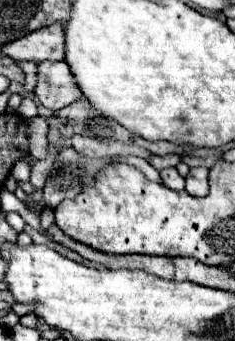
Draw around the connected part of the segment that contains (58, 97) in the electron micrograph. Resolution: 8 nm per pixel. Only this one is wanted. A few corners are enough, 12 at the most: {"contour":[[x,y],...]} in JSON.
{"contour":[[65,61],[37,63],[35,97],[51,111],[81,91]]}

